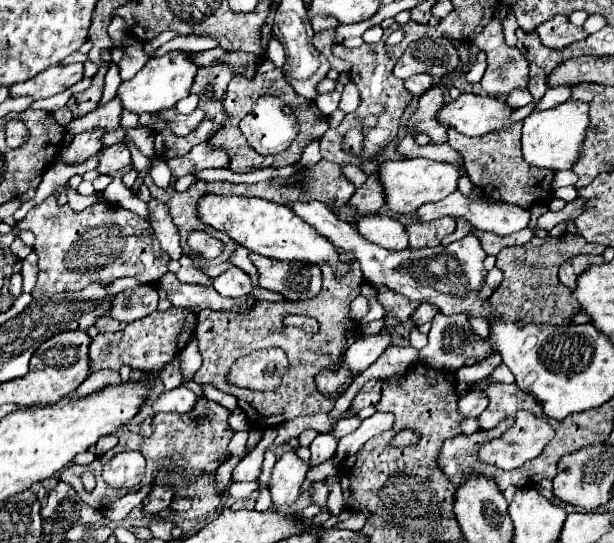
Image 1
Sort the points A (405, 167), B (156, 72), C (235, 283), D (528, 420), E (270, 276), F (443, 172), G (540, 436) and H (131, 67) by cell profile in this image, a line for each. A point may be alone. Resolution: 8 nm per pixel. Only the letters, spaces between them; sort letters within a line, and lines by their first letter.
A F
B
C
D G
E
H

